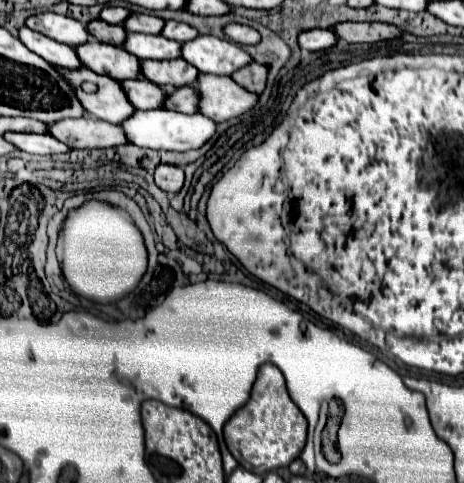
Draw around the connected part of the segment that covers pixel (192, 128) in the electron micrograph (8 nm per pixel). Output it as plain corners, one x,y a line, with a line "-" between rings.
137,110
127,122
121,124
123,130
127,130
127,138
131,138
131,144
141,148
153,148
153,150
175,150
175,152
187,152
193,148
201,148
213,134
217,124
207,118
205,114
183,114
175,110

